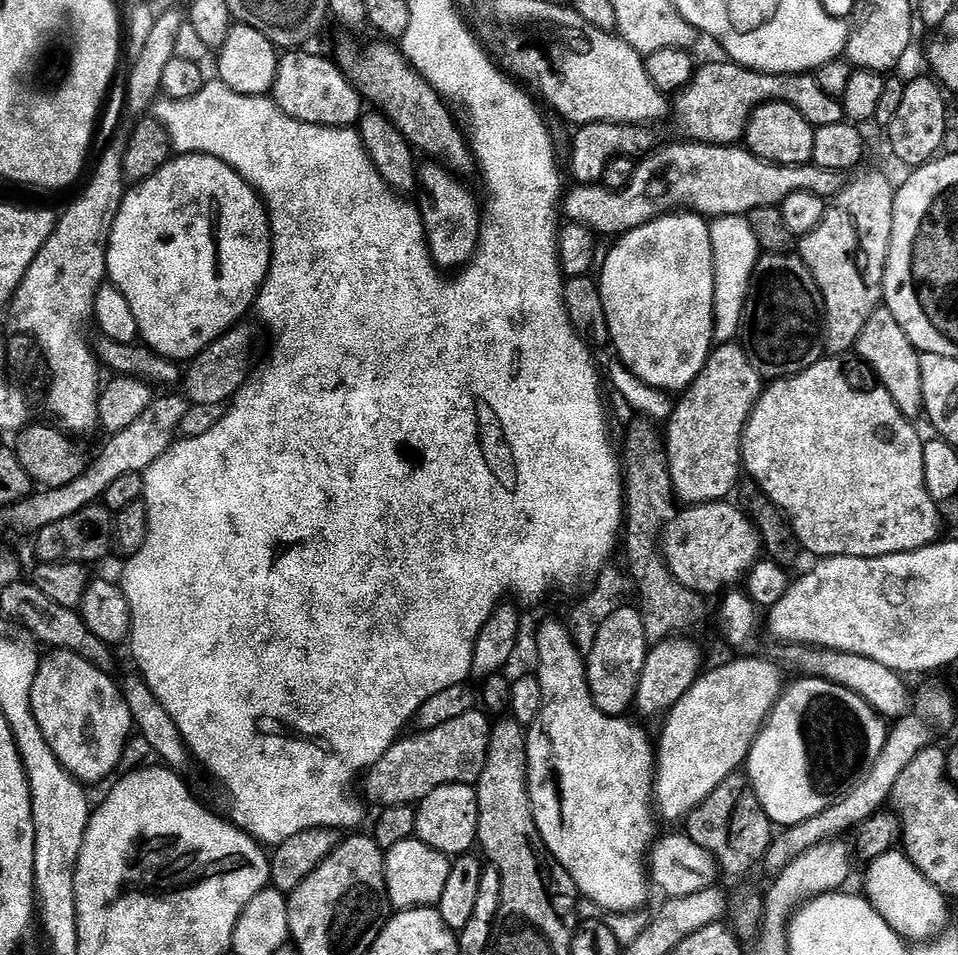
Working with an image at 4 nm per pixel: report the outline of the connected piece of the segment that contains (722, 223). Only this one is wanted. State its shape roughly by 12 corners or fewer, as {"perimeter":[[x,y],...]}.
{"perimeter":[[747,216],[710,224],[717,341],[737,339],[762,253]]}

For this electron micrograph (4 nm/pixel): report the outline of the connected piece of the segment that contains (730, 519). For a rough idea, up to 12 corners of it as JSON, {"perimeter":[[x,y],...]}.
{"perimeter":[[685,507],[664,529],[669,570],[704,598],[762,556],[747,511]]}

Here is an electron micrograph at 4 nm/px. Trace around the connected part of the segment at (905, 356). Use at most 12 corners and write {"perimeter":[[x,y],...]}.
{"perimeter":[[887,306],[854,352],[907,420],[924,416],[920,352]]}

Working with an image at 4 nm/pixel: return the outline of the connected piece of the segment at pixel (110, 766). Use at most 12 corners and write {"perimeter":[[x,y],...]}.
{"perimeter":[[60,649],[31,687],[68,775],[115,770],[134,728],[109,673]]}

